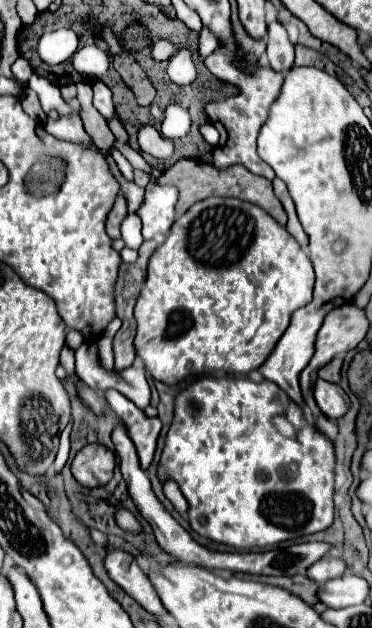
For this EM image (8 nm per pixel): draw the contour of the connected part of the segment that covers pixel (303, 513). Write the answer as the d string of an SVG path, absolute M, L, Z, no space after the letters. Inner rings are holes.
M202 377L200 381L192 383L188 389L184 389L178 397L176 397L176 411L174 411L174 421L172 427L168 431L168 439L164 443L162 455L160 455L160 463L158 463L158 479L164 483L164 479L174 479L178 483L178 487L182 489L184 497L190 503L190 527L192 531L196 531L202 537L214 539L218 543L226 543L232 545L237 550L248 551L252 547L270 547L274 543L286 541L286 539L294 539L300 535L310 535L310 533L318 533L324 531L326 527L332 525L334 519L334 467L336 467L336 457L334 457L334 445L332 441L328 441L320 431L316 431L312 425L308 425L308 421L302 415L302 409L290 401L290 397L272 381L262 381L262 383L254 383L250 379L226 379L226 377ZM272 415L284 415L296 425L296 433L298 439L288 439L282 437L274 425L270 423Z

